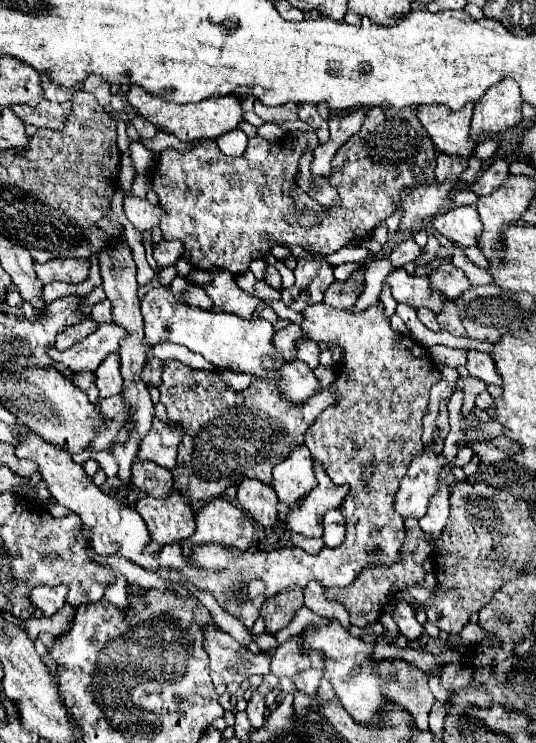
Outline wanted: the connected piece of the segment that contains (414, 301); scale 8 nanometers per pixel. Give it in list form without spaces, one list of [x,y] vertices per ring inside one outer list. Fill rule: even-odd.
[[[395,268],[393,272],[387,274],[385,284],[391,288],[393,298],[397,302],[409,304],[413,308],[431,308],[433,312],[439,312],[441,304],[445,302],[437,292],[429,290],[429,280],[427,276],[409,276],[405,268]]]

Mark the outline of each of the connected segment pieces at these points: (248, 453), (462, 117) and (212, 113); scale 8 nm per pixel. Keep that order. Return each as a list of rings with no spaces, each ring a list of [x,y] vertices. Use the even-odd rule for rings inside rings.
[[[165,360],[159,392],[169,420],[181,422],[185,430],[177,468],[171,472],[175,488],[187,490],[183,492],[187,500],[209,502],[245,478],[271,484],[271,470],[277,458],[285,460],[293,446],[303,444],[303,432],[317,418],[317,402],[313,398],[303,404],[289,404],[275,384],[261,380],[235,392],[219,374],[185,366],[179,360]]]
[[[467,102],[459,112],[447,112],[439,106],[419,106],[417,118],[427,130],[433,146],[449,156],[469,158],[475,142],[469,136],[469,122],[473,116],[473,104]]]
[[[137,84],[129,88],[127,94],[131,106],[143,116],[147,118],[151,124],[155,124],[157,130],[167,132],[167,134],[175,134],[181,142],[195,142],[195,140],[203,140],[203,138],[219,138],[225,132],[235,130],[241,122],[243,122],[243,110],[241,110],[241,98],[245,96],[219,96],[219,98],[211,98],[211,100],[203,100],[199,104],[173,104],[173,102],[165,102],[149,92],[145,92],[143,88],[139,88]]]

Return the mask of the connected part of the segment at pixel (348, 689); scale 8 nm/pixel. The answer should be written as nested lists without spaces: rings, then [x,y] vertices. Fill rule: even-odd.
[[[333,620],[329,626],[317,626],[317,632],[313,632],[313,630],[315,630],[315,626],[309,626],[305,630],[305,634],[303,634],[303,648],[325,652],[323,676],[331,680],[331,684],[333,684],[333,688],[337,692],[337,698],[341,700],[343,708],[351,714],[353,720],[357,720],[361,724],[375,726],[375,716],[377,716],[379,708],[383,704],[387,704],[389,700],[385,696],[381,696],[381,690],[379,690],[383,680],[377,674],[377,664],[379,662],[371,658],[373,644],[365,644],[359,638],[351,636],[337,620]],[[355,666],[361,666],[361,672],[351,678],[351,670]]]

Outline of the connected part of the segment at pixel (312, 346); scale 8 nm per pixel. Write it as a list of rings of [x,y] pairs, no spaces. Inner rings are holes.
[[[301,338],[297,342],[297,358],[303,360],[311,370],[319,366],[319,346],[309,338]]]

